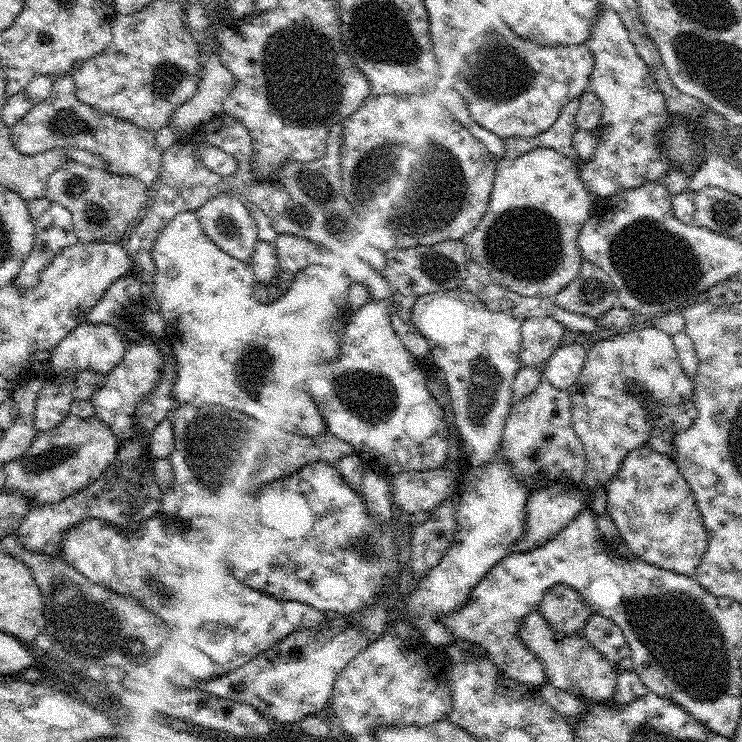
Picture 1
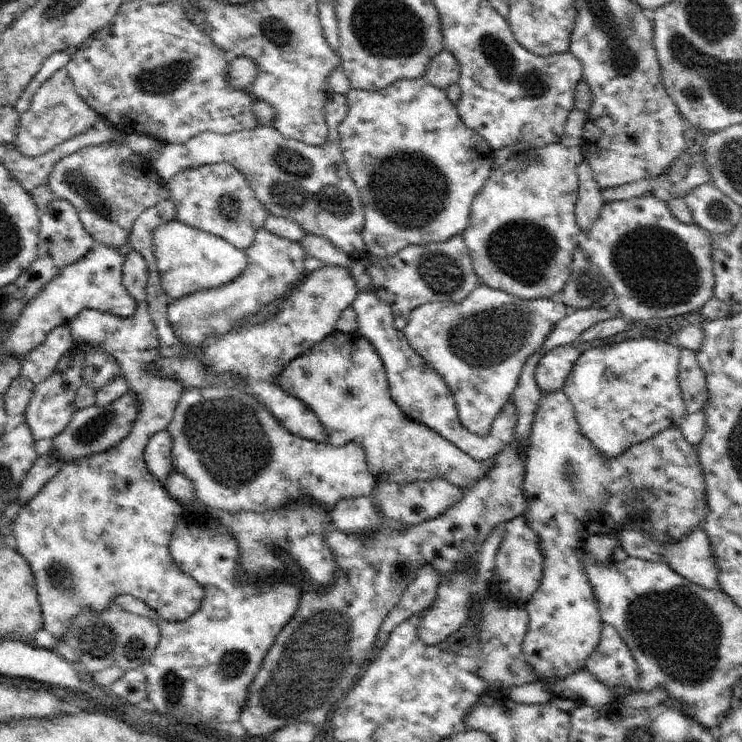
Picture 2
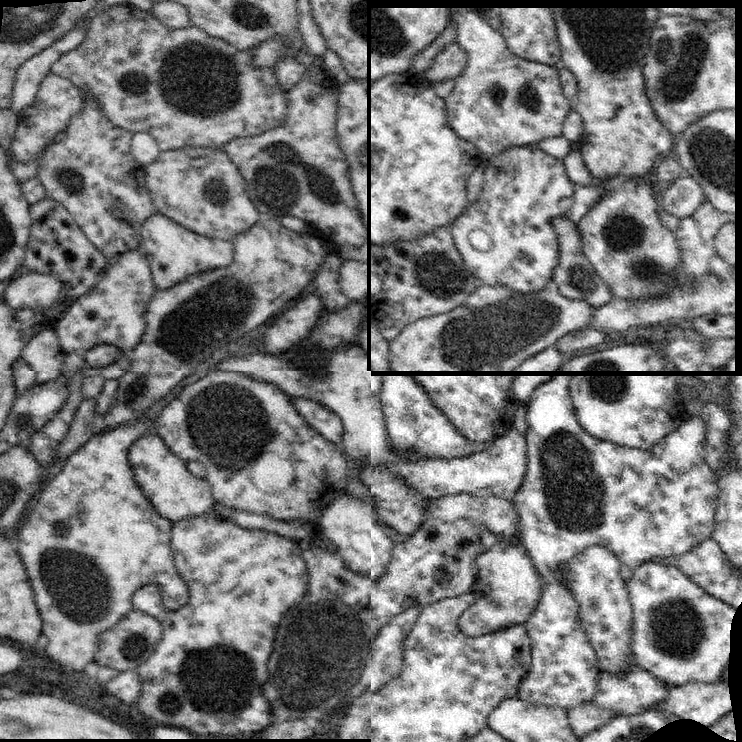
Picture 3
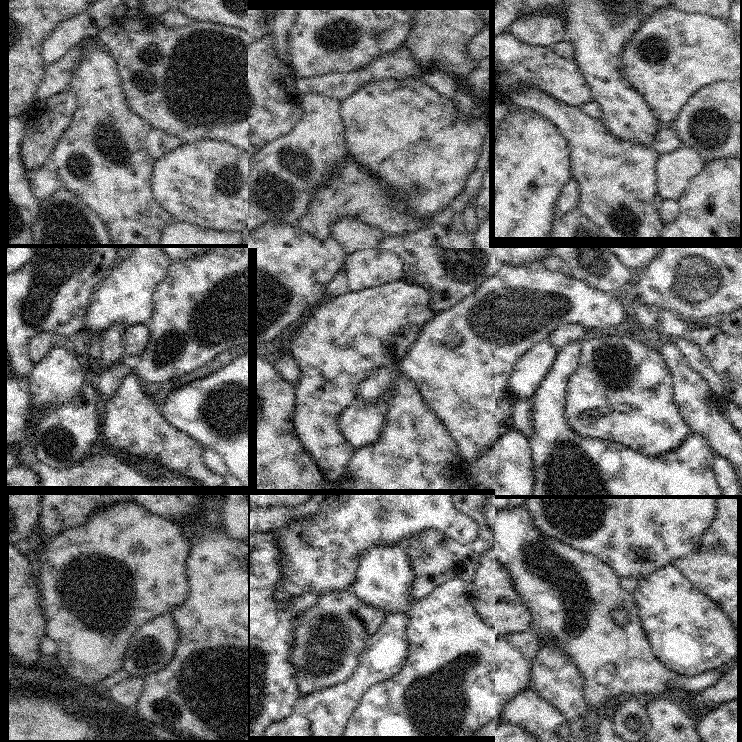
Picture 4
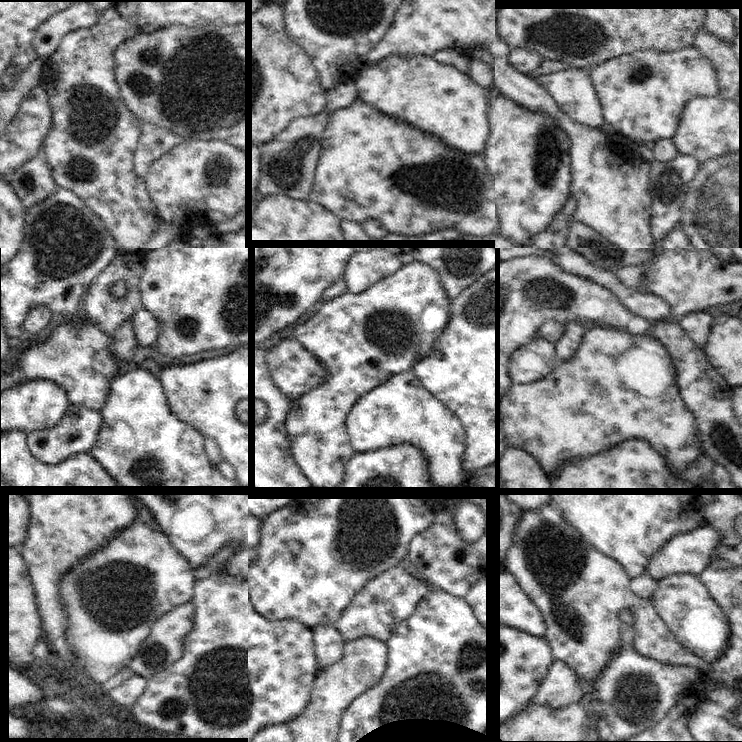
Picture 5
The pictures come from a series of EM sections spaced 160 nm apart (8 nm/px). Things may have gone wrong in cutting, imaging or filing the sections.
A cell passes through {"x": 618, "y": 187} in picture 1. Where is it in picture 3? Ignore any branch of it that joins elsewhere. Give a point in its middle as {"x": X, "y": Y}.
{"x": 604, "y": 21}

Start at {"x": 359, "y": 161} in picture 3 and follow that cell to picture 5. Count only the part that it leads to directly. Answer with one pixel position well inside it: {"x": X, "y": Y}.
{"x": 416, "y": 89}

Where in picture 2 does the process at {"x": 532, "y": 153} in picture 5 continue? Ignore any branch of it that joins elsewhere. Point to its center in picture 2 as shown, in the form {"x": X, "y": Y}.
{"x": 523, "y": 230}

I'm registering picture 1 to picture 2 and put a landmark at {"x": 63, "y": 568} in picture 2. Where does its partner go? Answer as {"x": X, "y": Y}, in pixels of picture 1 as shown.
{"x": 60, "y": 574}

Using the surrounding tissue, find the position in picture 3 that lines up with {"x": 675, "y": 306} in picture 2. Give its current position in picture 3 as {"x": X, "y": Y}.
{"x": 667, "y": 313}

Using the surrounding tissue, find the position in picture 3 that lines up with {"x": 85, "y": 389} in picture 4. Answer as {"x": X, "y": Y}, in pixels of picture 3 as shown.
{"x": 78, "y": 394}

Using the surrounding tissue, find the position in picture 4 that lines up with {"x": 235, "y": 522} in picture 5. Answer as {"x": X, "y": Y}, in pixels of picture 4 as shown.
{"x": 234, "y": 524}

